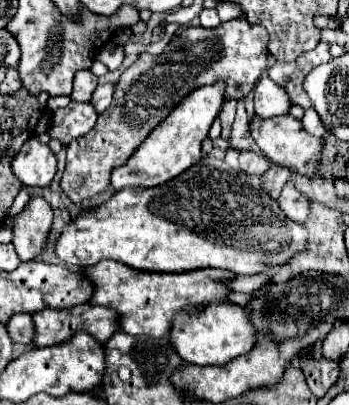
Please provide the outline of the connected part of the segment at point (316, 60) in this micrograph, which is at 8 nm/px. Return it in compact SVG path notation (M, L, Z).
M321 41L313 51L303 53L303 57L299 57L293 63L275 63L269 69L269 77L277 83L277 85L285 85L289 99L293 105L301 105L303 109L311 107L311 99L307 97L305 89L303 89L303 81L305 77L311 73L313 67L323 65L331 59L329 55L329 43Z

